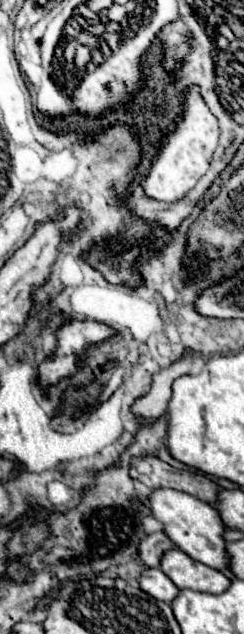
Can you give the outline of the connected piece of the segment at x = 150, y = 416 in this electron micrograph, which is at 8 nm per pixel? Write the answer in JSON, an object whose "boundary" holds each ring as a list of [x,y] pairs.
{"boundary":[[[184,349],[182,357],[178,357],[174,363],[170,363],[166,369],[158,371],[152,375],[152,385],[150,391],[142,397],[138,397],[132,407],[130,413],[134,417],[140,417],[142,421],[158,421],[164,417],[166,413],[166,403],[172,395],[172,381],[184,373],[190,371],[194,359],[198,359],[200,353],[192,351],[192,349]]]}

